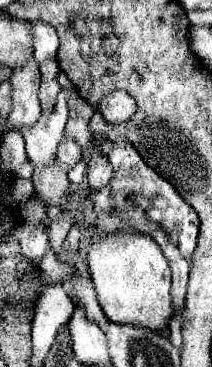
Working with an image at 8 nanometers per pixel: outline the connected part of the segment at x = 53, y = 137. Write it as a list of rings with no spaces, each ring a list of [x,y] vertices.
[[[62,91],[56,99],[52,111],[42,113],[36,125],[28,129],[20,129],[26,141],[26,155],[36,169],[50,165],[56,157],[56,147],[64,135],[66,125],[66,91]]]

